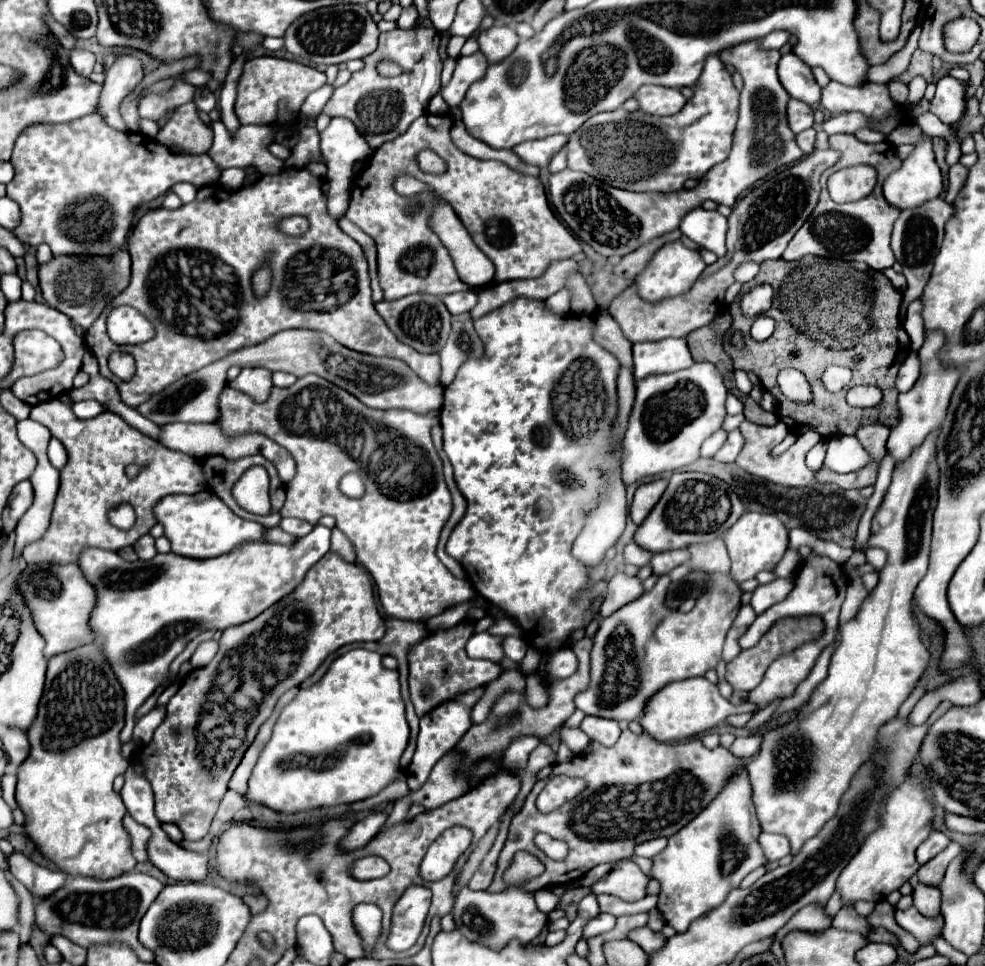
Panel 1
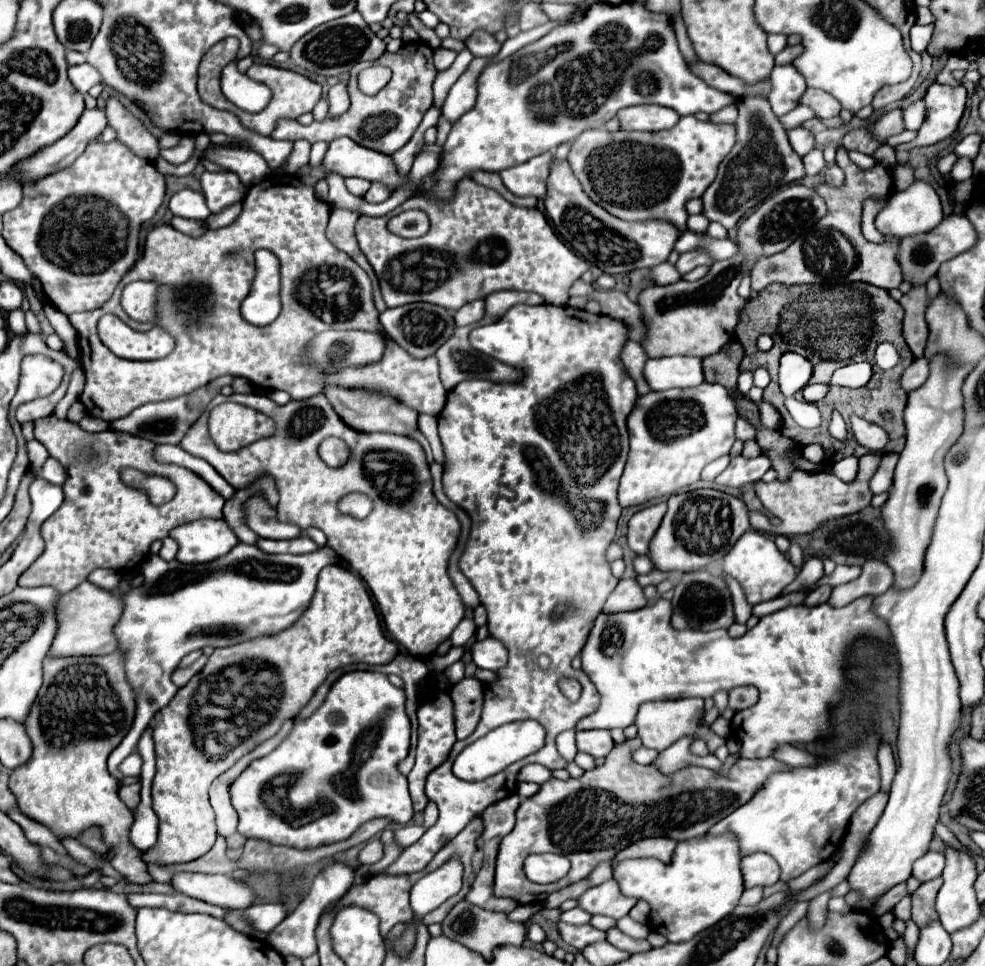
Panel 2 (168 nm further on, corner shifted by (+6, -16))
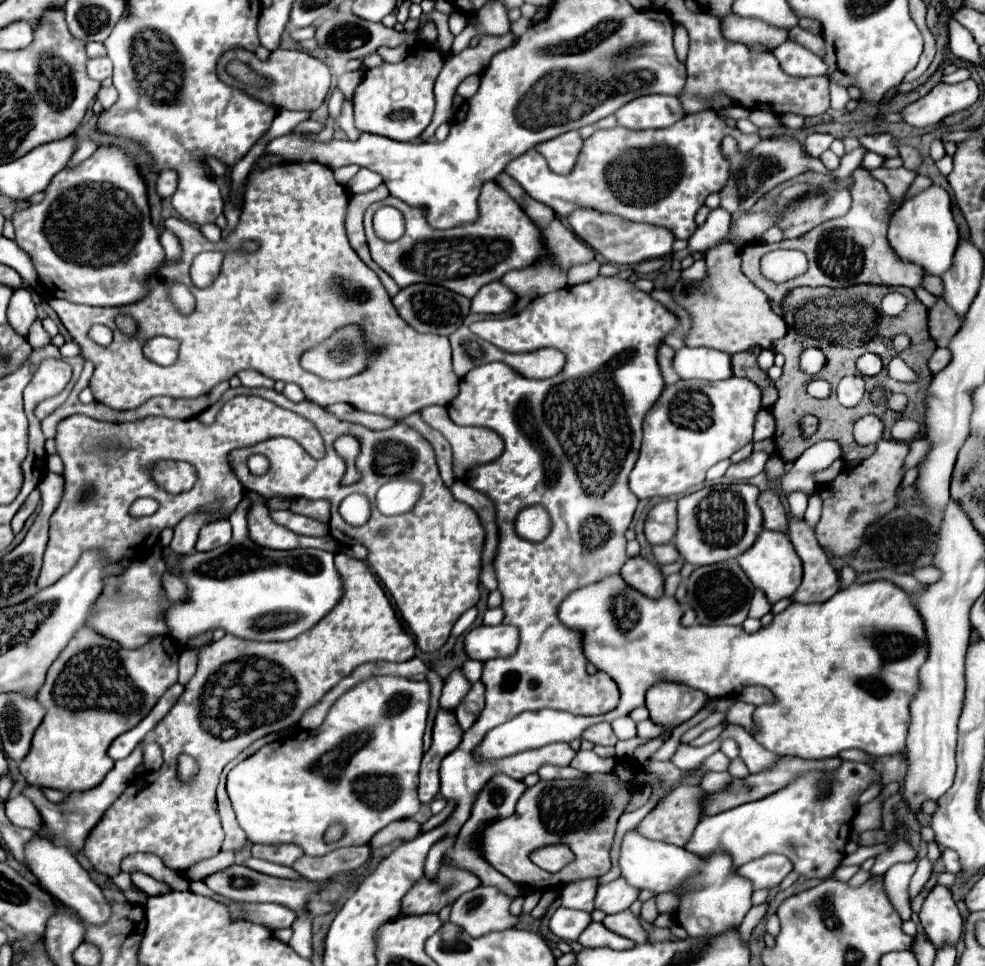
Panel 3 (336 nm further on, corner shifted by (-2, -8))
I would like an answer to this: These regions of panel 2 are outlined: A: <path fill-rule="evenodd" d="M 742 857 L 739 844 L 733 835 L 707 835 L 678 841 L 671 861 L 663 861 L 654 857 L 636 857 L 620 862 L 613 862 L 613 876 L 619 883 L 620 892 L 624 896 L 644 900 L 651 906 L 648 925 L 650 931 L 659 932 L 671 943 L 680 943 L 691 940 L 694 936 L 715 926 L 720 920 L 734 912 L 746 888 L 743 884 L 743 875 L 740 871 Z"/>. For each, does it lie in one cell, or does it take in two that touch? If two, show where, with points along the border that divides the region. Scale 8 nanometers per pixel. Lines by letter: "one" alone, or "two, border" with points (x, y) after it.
A: one

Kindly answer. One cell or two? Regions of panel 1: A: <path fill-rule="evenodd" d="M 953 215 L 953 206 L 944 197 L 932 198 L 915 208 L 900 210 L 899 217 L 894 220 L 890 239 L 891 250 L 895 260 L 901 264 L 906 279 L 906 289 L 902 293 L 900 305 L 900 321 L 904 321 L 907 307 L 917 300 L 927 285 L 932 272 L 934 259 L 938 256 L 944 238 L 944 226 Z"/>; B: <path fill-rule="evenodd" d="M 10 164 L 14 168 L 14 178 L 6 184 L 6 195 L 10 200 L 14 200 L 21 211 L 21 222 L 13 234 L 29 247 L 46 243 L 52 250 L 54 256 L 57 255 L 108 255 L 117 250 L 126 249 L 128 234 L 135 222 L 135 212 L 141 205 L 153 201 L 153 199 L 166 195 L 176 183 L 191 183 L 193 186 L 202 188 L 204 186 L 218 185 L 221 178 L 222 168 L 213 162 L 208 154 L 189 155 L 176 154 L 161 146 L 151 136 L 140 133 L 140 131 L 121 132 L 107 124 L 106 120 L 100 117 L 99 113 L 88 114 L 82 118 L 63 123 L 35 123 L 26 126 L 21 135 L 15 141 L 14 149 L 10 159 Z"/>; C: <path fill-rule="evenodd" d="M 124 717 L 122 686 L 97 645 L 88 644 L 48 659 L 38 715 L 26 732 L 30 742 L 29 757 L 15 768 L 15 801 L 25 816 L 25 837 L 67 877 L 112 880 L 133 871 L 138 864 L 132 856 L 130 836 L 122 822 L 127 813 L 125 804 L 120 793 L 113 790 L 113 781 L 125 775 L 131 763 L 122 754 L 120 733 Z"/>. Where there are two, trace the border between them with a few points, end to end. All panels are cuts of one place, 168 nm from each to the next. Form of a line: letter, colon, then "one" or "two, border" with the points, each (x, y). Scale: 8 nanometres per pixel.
A: one
B: one
C: one

